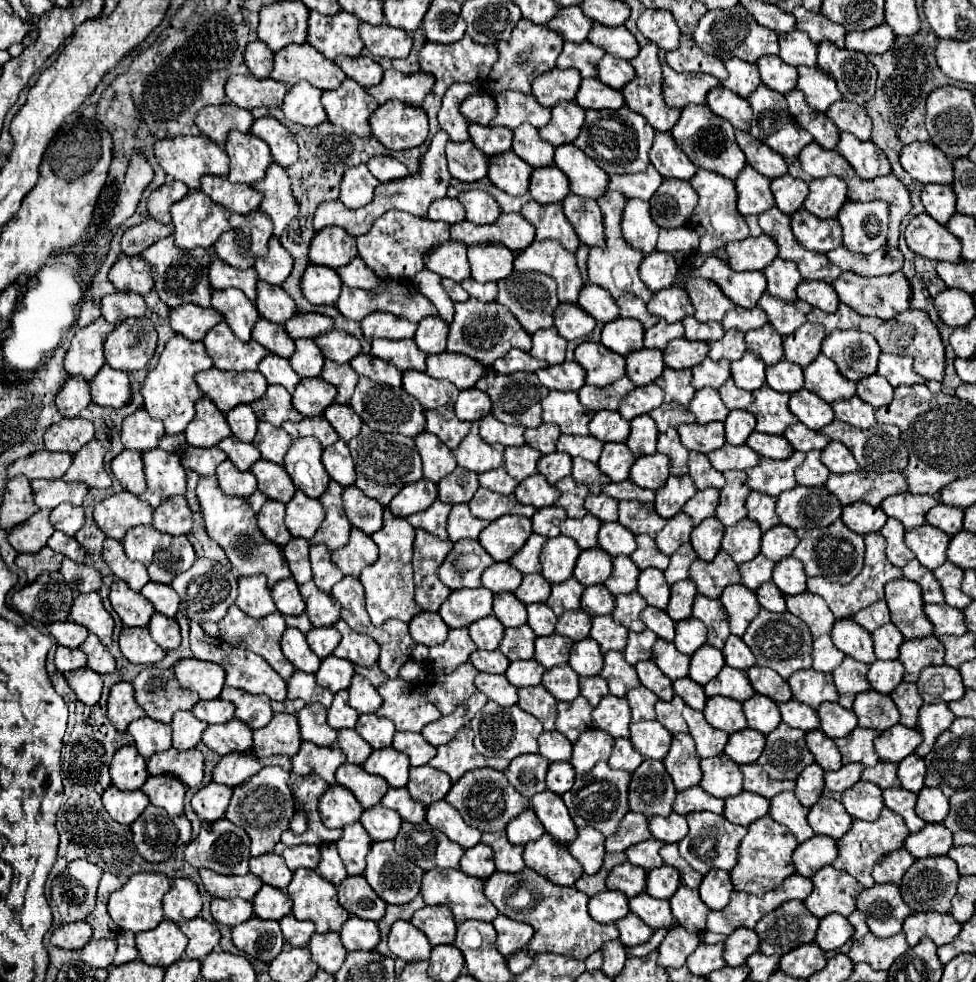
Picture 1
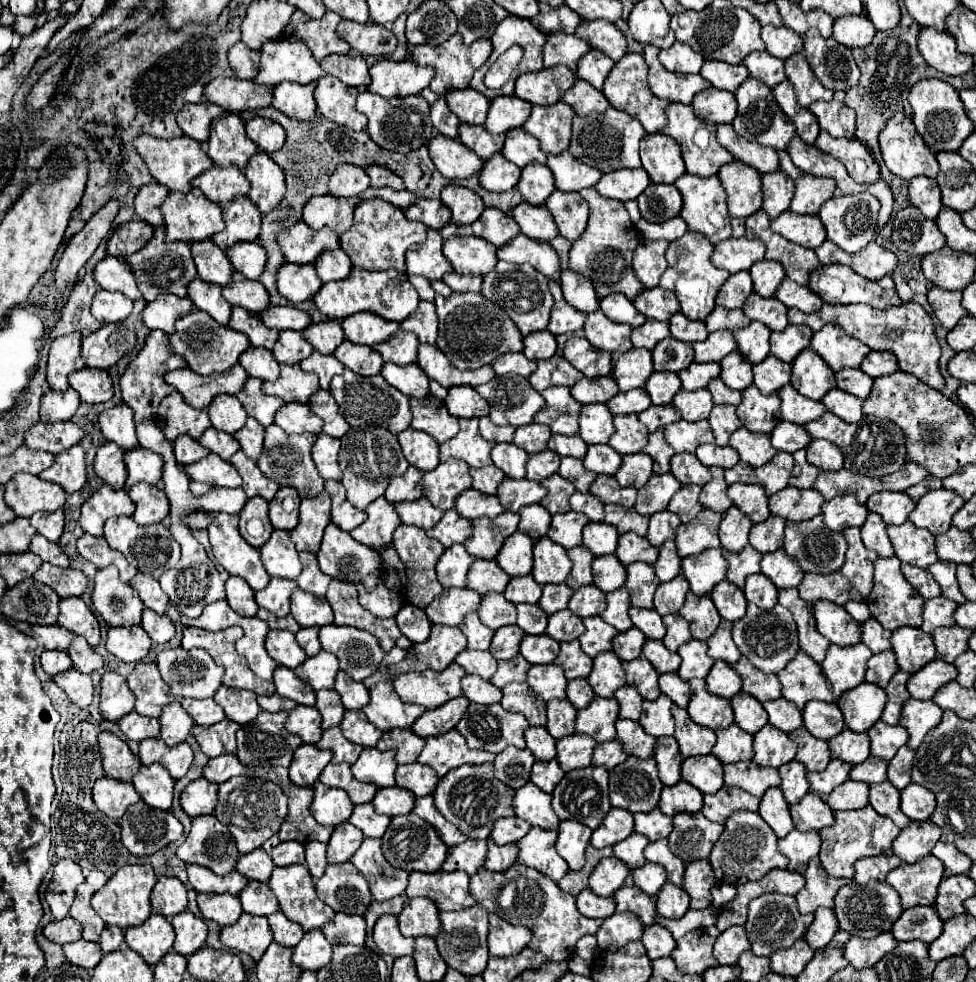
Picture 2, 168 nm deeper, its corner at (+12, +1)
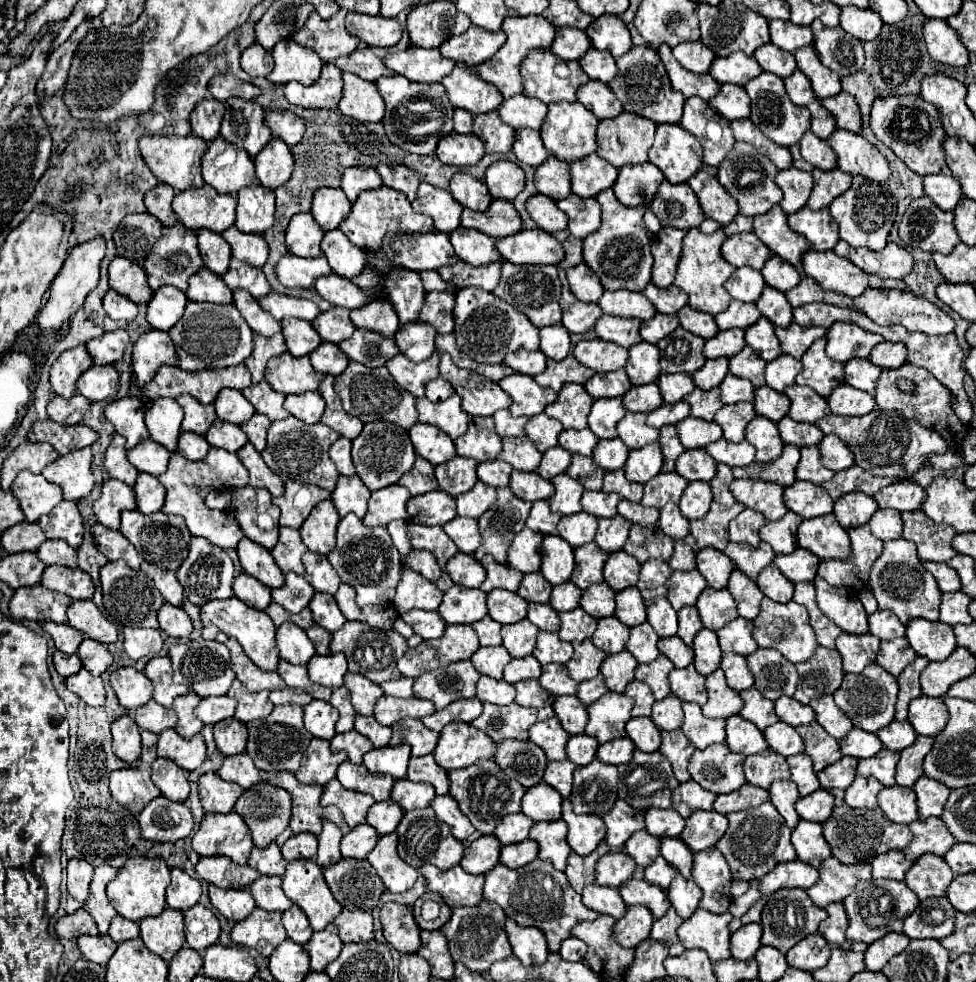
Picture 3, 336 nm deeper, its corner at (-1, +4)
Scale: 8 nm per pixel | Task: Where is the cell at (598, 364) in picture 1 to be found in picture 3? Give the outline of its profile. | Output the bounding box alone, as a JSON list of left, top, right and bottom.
[574,340,628,372]

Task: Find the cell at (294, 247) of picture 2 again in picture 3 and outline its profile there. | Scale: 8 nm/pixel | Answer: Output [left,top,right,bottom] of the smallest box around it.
[286,214,324,258]

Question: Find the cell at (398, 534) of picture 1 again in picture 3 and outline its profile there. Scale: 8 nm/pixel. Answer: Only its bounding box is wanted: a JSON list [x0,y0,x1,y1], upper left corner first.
[364,484,410,528]

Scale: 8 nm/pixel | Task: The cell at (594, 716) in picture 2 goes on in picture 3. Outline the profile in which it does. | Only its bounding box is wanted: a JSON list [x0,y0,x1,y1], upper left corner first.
[586,692,634,744]

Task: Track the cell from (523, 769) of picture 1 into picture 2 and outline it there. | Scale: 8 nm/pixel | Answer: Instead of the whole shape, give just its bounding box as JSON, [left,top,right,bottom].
[493,747,535,789]

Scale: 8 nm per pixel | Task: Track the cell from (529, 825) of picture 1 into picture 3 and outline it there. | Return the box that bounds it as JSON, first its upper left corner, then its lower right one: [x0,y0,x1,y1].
[494,812,534,844]

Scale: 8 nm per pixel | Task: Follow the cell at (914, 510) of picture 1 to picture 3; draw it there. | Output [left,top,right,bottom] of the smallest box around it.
[874,480,926,512]

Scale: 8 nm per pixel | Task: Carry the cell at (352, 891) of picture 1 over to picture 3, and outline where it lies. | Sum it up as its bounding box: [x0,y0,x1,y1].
[324,858,384,912]

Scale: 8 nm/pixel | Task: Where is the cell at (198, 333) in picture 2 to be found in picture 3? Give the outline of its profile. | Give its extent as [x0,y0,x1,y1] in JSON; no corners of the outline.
[168,302,254,370]

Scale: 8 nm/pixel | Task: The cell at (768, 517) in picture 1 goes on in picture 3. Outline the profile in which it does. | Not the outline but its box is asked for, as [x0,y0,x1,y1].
[730,478,788,520]

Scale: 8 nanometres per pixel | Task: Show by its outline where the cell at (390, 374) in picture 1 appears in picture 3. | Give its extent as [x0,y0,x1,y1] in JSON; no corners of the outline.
[338,330,398,368]

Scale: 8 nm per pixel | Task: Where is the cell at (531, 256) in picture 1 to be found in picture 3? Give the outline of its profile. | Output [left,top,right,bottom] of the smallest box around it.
[496,228,564,264]

